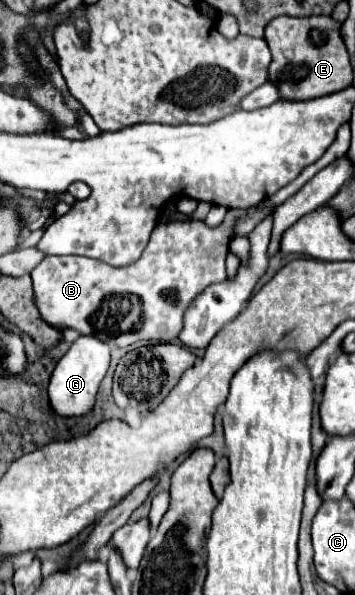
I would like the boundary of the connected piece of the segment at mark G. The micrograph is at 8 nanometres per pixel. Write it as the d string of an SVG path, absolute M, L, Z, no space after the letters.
M78 337L72 347L66 351L66 355L58 361L48 387L50 407L60 417L80 417L94 409L96 393L100 389L100 383L108 371L110 365L110 345L100 343L100 339L92 337Z

